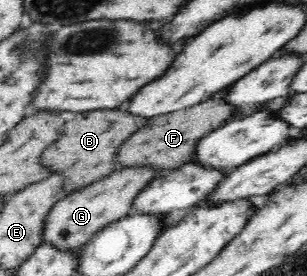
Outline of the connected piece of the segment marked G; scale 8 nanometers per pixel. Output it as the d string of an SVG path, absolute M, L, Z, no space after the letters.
M153 168L117 169L107 177L65 195L53 205L43 221L41 244L49 244L65 252L81 249L100 229L127 216L133 204L133 197L159 175L155 175Z

